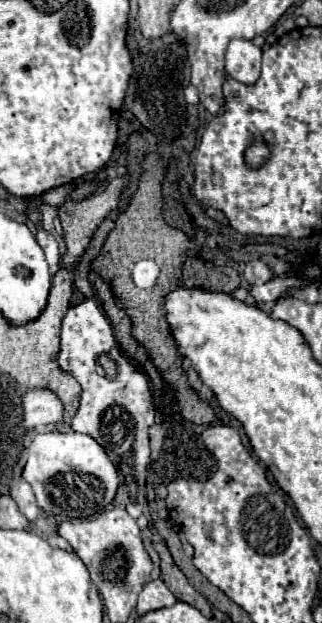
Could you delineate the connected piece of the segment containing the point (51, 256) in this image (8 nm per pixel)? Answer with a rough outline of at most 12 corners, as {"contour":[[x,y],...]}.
{"contour":[[38,229],[36,239],[42,247],[50,273],[60,265],[58,243],[48,231]]}

